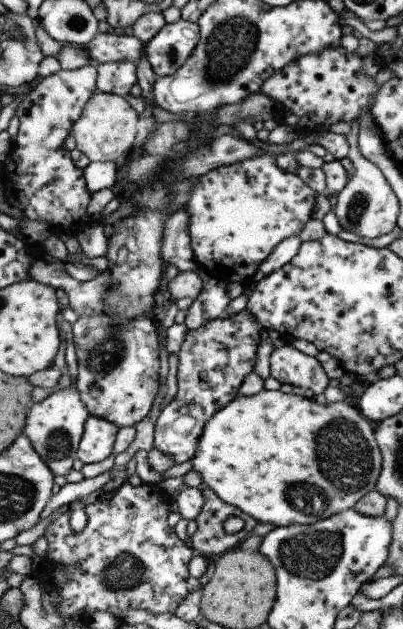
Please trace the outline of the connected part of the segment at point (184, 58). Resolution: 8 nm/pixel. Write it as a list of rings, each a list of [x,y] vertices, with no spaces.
[[[180,19],[148,43],[148,56],[158,77],[179,73],[194,56],[202,40],[200,23]]]

